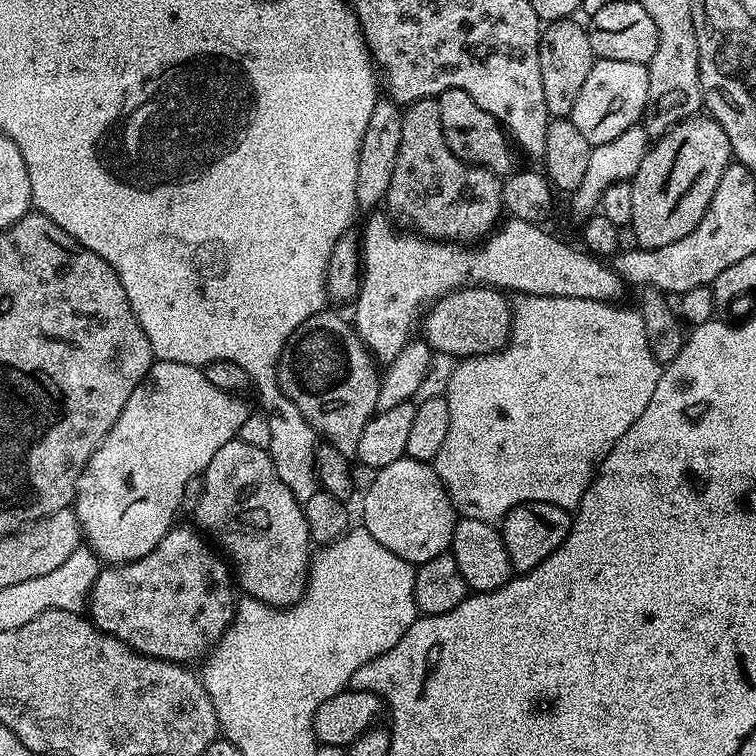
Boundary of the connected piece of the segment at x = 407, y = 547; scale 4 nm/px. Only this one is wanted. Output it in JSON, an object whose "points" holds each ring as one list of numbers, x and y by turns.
{"points":[[405,458,390,462,390,466,379,469,373,476,376,477,372,485,364,492,362,527,365,532,413,566,429,562,451,549,458,513,431,463]]}

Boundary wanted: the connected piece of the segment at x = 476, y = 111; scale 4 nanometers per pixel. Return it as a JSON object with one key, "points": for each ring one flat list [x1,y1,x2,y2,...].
{"points":[[457,88,446,90,436,100,436,105,442,118,442,134,450,150,459,160,481,168,488,168,497,174,508,174,513,171,513,149,510,147,509,137,500,127,499,122,490,114,486,114,486,110,482,110,482,106,478,106,478,102,474,102,474,98,466,94,466,90]]}

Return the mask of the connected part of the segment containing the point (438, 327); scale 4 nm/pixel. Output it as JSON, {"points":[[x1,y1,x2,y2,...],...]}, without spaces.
{"points":[[483,286,460,288,440,297,427,309,422,320,422,336,433,353,445,352,448,356,456,356,455,358,498,352,508,343,511,335,512,305,509,297,503,291]]}

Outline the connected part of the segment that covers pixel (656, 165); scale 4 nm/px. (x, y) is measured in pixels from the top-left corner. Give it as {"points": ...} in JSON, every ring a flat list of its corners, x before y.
{"points":[[707,114,678,122,659,137,649,147,642,158,642,166,638,166,630,181,634,190,631,224,636,244,641,249,651,250,686,238,686,234,702,222,702,214,706,214,710,198,714,198,714,190,718,190,718,182,722,182,722,174,733,160,726,130]]}

